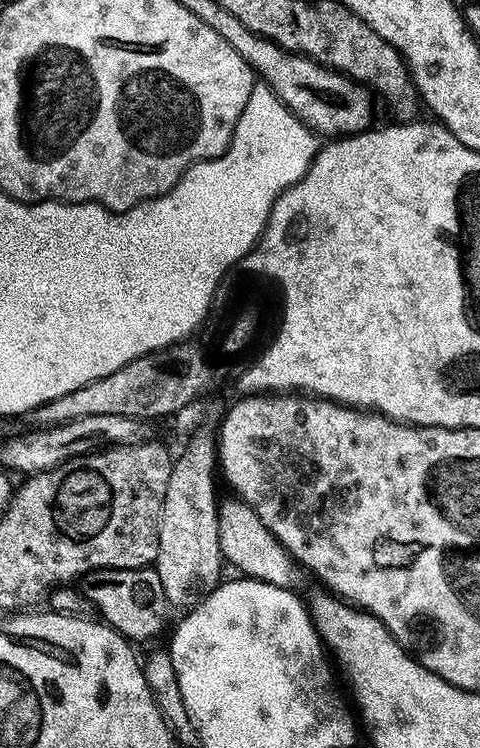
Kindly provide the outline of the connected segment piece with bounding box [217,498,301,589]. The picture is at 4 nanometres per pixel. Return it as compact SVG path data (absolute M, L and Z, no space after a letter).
M235 498L227 499L226 501L223 499L217 507L221 557L242 571L239 573L245 577L261 580L279 588L295 589L301 572L297 561L277 542L274 534L270 534L270 530L266 530L266 526L262 526L258 514L254 514L250 505Z

